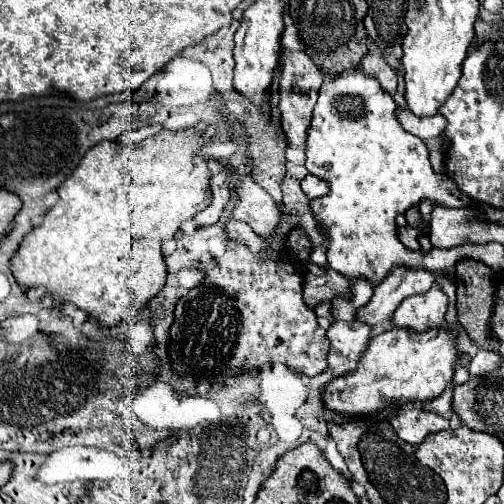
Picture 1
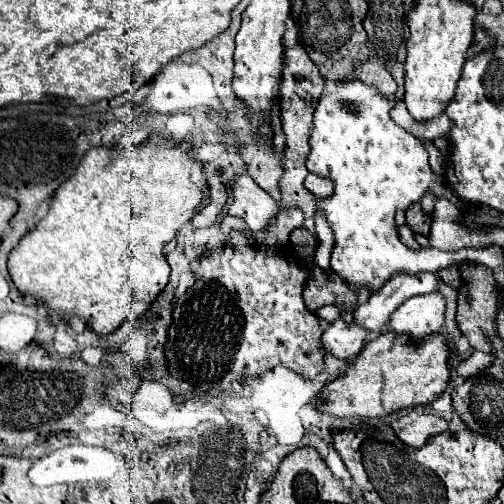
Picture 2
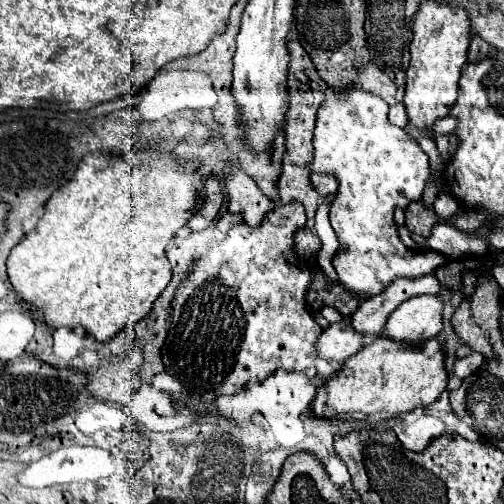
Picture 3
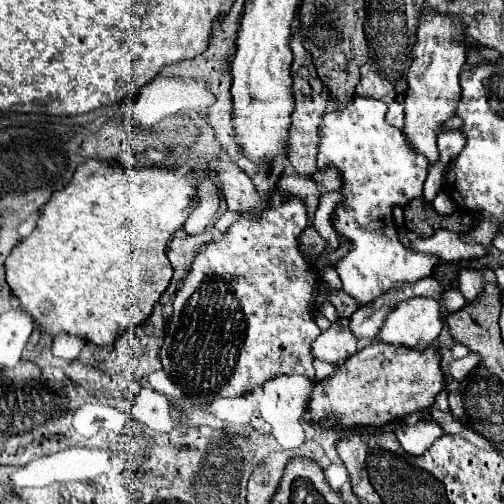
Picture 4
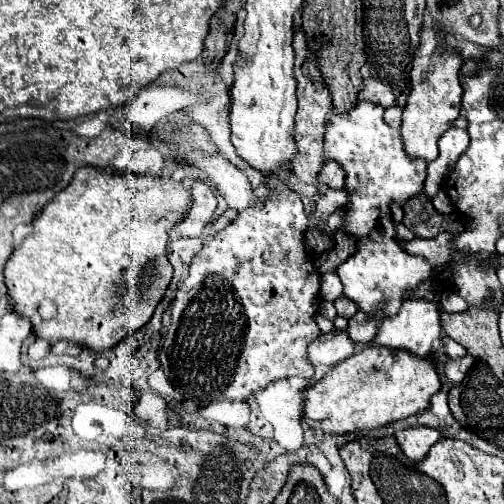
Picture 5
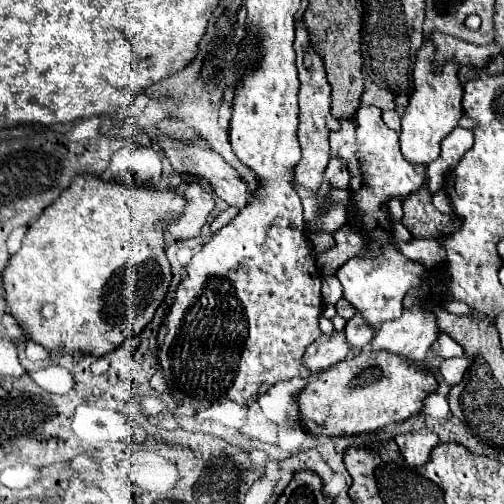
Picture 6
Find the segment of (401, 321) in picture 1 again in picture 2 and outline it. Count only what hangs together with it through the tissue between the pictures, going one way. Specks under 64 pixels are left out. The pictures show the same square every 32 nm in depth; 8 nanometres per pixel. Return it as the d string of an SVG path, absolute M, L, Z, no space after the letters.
M440 292L414 296L400 304L388 322L388 332L396 336L408 336L410 340L422 340L440 332L444 324L444 298Z

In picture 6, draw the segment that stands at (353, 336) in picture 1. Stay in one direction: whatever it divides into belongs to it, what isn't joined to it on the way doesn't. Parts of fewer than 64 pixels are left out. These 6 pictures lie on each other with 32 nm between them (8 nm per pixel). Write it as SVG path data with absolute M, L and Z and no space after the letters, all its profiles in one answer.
M334 332L332 336L322 334L320 340L312 342L306 348L306 354L302 356L302 364L312 374L316 374L318 370L326 370L326 368L342 362L350 352L352 352L352 348L348 348L342 332Z

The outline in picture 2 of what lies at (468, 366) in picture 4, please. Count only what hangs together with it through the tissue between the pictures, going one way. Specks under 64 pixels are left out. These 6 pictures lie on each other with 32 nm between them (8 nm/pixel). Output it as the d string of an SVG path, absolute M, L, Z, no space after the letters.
M474 352L470 358L466 358L466 360L458 362L456 372L458 372L460 376L472 376L472 374L476 374L476 372L480 372L480 370L484 370L484 368L492 366L492 360L494 360L494 356L492 356L492 354Z

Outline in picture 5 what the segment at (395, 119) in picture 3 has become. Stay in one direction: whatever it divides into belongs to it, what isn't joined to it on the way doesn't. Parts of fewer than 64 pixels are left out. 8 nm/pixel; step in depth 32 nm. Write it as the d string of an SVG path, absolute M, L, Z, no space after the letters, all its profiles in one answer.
M392 106L392 108L388 108L386 112L384 112L384 122L388 124L388 126L392 126L392 128L396 128L396 130L400 130L400 118L402 118L402 108L398 108L398 106Z

